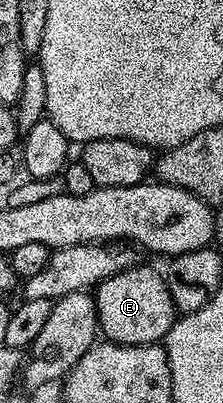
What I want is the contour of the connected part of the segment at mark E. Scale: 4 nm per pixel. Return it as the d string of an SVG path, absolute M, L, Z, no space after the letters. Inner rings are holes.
M133 265L125 271L120 271L114 277L103 279L94 291L99 330L105 340L122 345L146 345L147 343L159 344L167 335L168 330L178 318L178 312L170 295L167 278L160 275L152 267L139 267Z

